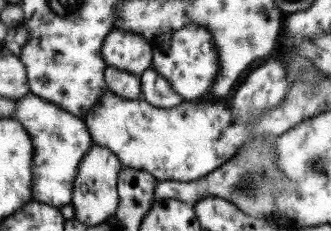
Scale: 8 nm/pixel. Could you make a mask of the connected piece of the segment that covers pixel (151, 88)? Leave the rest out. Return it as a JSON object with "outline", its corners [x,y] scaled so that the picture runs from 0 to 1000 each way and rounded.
{"outline":[[[441,299],[420,325],[426,346],[426,429],[459,459],[514,472],[550,446],[550,424],[526,398],[508,355],[474,303]]]}

